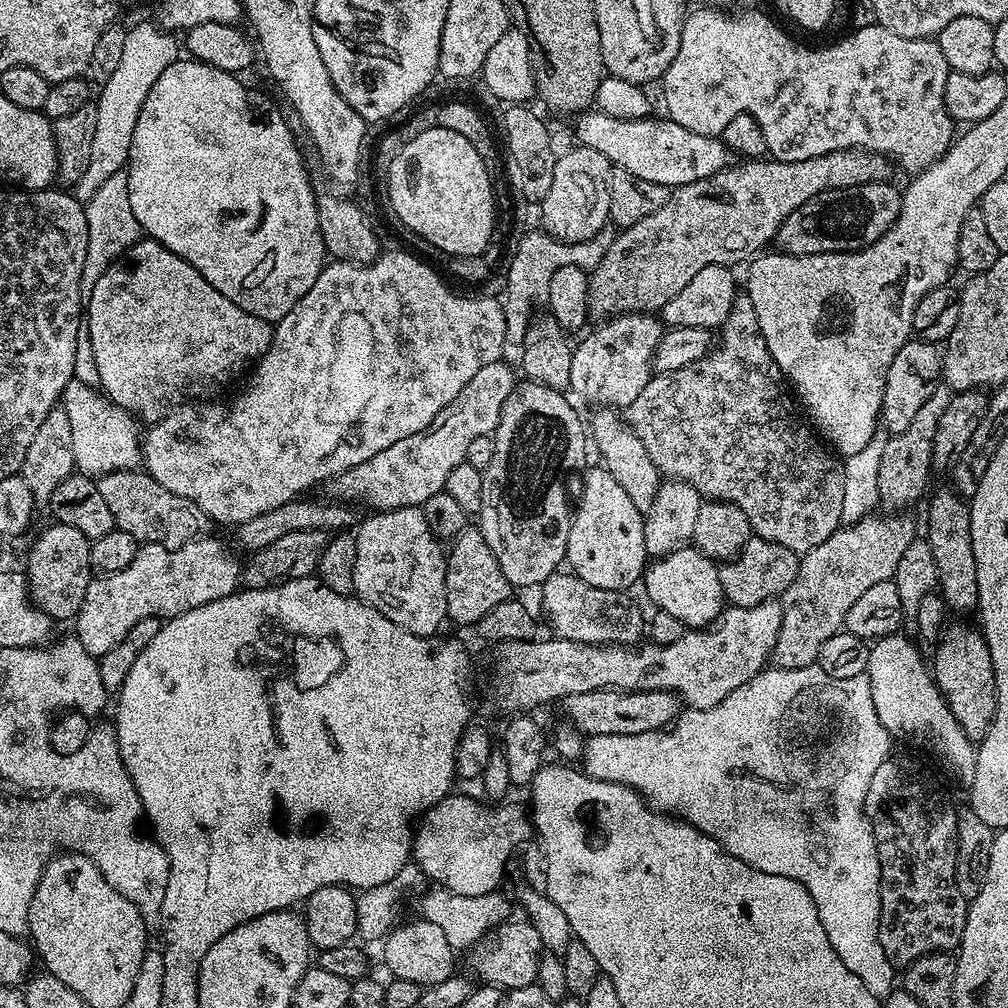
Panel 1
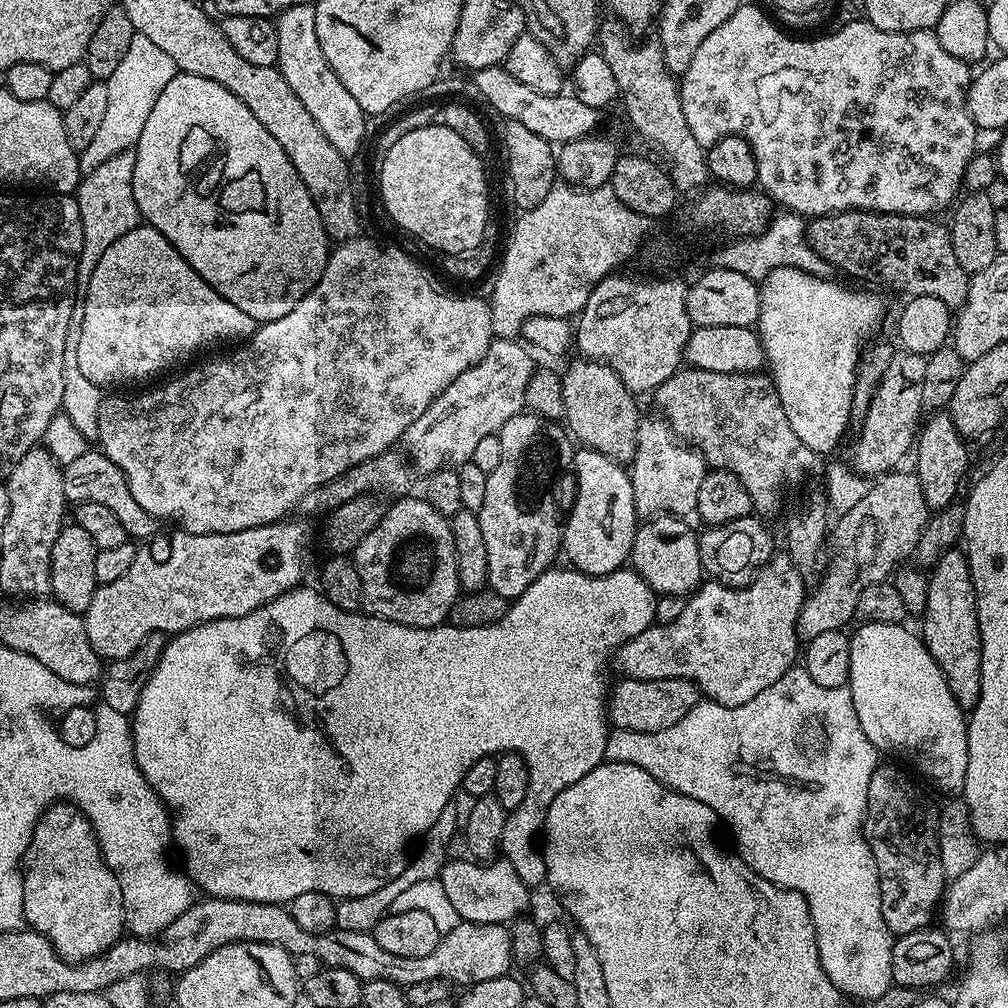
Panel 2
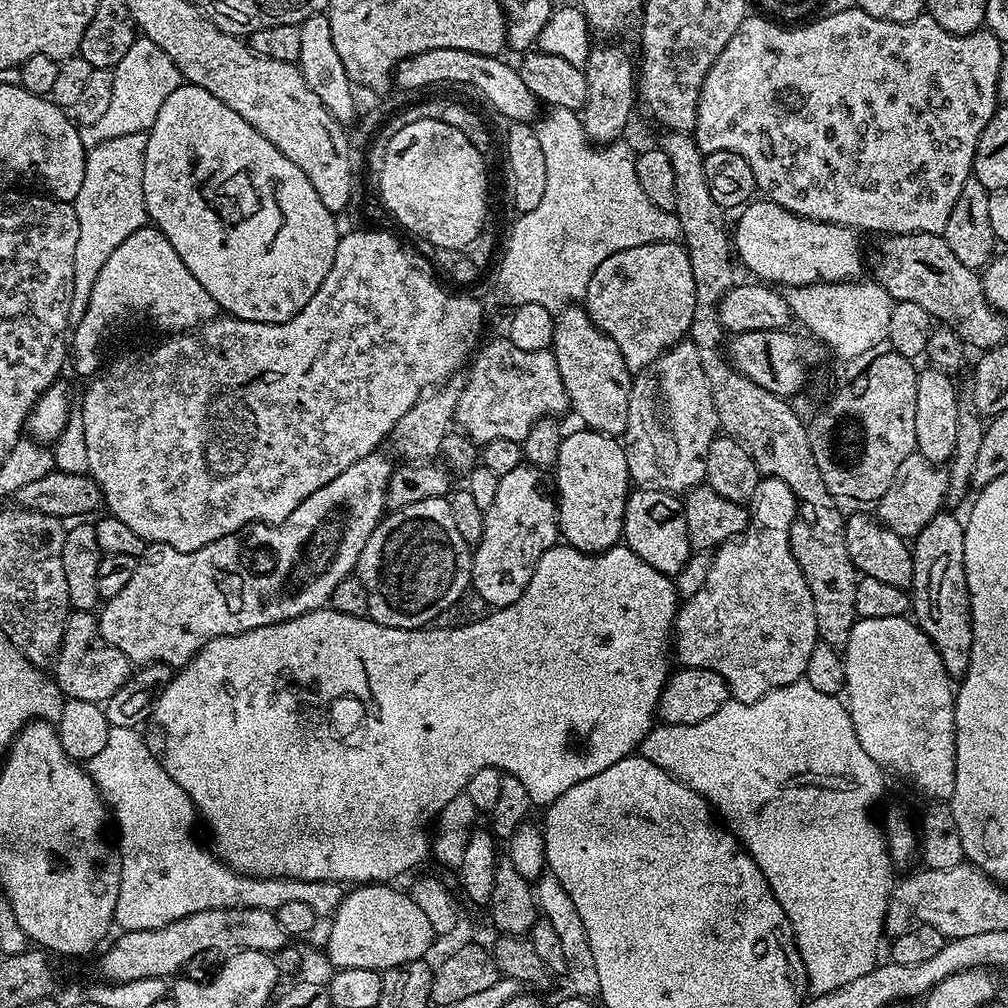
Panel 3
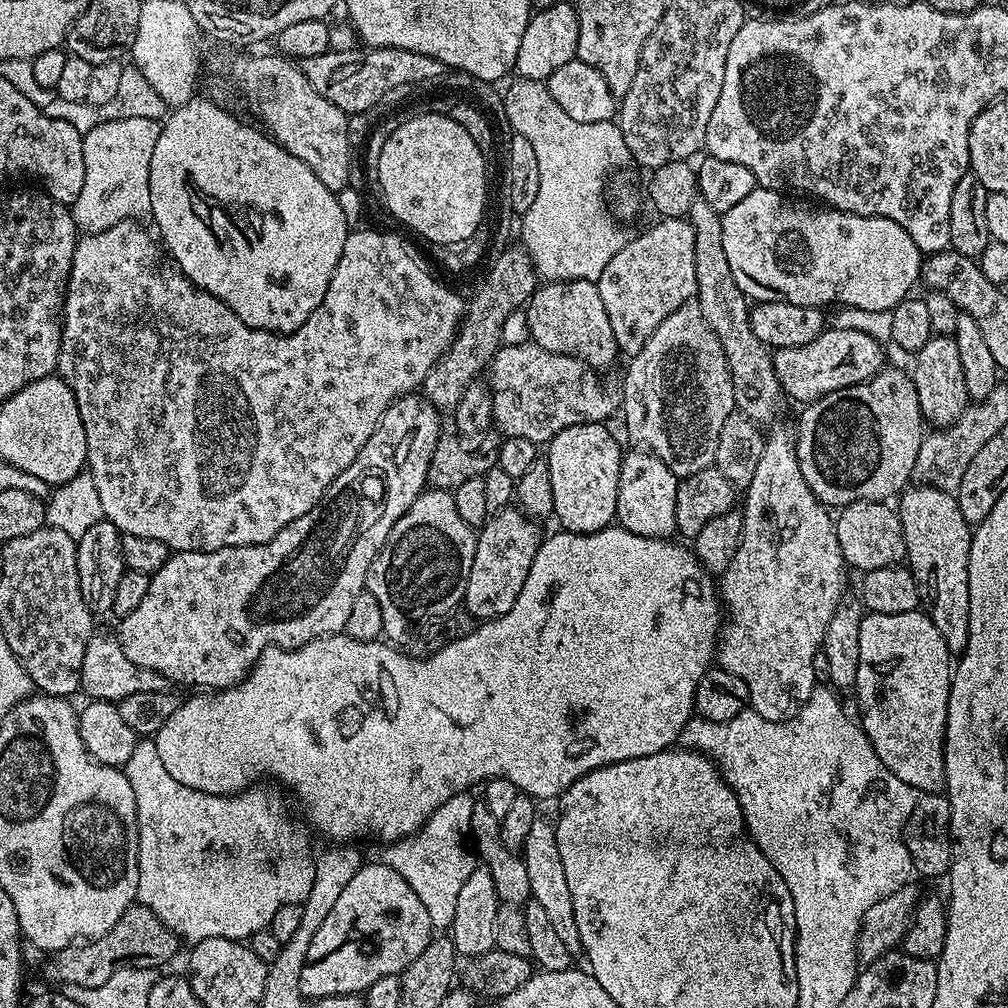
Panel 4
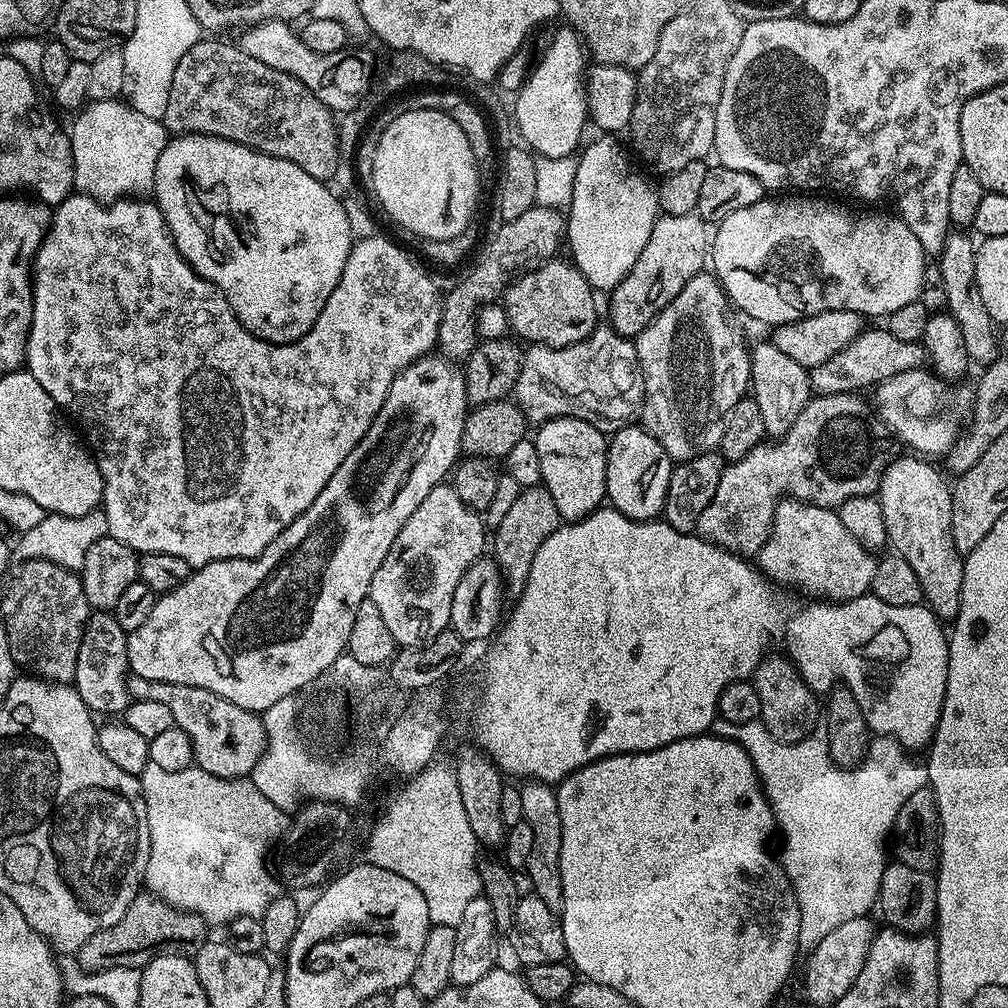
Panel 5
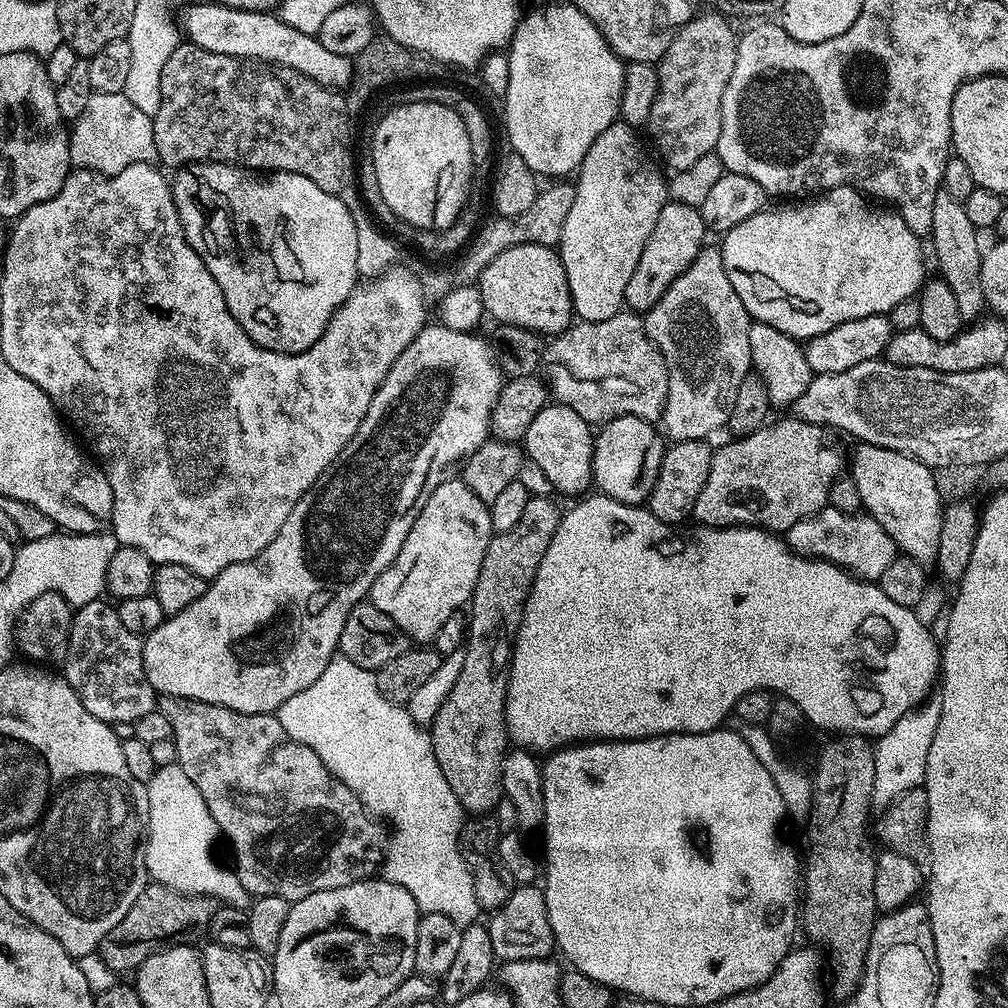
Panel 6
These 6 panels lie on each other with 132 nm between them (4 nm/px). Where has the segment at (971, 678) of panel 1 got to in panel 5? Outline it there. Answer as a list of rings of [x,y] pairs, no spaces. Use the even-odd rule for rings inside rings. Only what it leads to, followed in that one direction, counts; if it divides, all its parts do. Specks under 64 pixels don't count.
[[[916,454],[889,459],[880,476],[878,499],[882,518],[886,518],[886,534],[895,555],[906,558],[922,582],[924,600],[937,620],[955,621],[960,609],[960,591],[964,573],[964,556],[950,538],[952,488],[940,477],[935,463]]]

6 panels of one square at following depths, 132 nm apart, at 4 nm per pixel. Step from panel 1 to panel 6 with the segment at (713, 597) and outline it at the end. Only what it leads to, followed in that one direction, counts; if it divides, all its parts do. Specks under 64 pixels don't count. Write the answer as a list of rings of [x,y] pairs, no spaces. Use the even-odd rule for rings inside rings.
[[[619,416],[595,433],[592,445],[592,478],[595,487],[603,495],[623,504],[643,505],[654,490],[654,482],[658,482],[658,470],[662,466],[666,447],[657,425],[637,416]]]

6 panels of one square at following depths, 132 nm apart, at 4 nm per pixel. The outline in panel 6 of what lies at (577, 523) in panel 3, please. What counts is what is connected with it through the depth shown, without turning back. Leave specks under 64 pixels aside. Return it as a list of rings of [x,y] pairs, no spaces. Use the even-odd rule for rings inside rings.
[[[549,402],[542,410],[538,410],[538,418],[530,422],[522,447],[527,459],[538,462],[538,466],[542,466],[546,478],[550,478],[552,487],[557,493],[561,492],[564,496],[576,498],[587,493],[594,484],[592,478],[593,439],[593,425],[587,424],[577,412],[570,410],[570,406]]]

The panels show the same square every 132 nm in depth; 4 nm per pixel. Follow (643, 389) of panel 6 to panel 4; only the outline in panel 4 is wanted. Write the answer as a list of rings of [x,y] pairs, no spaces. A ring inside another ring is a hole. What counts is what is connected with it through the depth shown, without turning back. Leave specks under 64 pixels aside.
[[[534,343],[504,344],[496,351],[490,365],[490,387],[492,389],[492,419],[495,427],[504,436],[530,438],[538,446],[547,445],[562,430],[579,424],[604,424],[612,411],[617,411],[618,400],[604,389],[601,373],[578,358],[554,354],[542,350]]]

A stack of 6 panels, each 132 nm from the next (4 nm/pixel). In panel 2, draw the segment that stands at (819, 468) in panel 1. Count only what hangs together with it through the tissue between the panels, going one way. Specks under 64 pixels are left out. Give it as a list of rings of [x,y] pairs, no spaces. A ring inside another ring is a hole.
[[[684,366],[656,388],[654,399],[660,407],[659,415],[667,420],[683,443],[702,453],[709,469],[732,472],[738,482],[746,486],[746,494],[750,494],[752,507],[761,517],[769,518],[768,516],[774,515],[784,504],[784,491],[791,484],[798,483],[804,472],[812,472],[820,464],[821,457],[810,450],[810,446],[802,446],[798,434],[794,434],[790,418],[786,418],[786,410],[782,410],[782,398],[778,398],[778,390],[771,375],[763,371],[714,374],[714,370]]]

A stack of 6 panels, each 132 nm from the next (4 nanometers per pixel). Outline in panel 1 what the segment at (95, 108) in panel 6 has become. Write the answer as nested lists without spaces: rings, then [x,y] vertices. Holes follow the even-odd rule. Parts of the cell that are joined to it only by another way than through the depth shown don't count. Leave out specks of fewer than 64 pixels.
[[[127,171],[110,174],[94,198],[84,204],[86,226],[88,227],[88,241],[86,242],[86,263],[82,265],[82,286],[80,292],[88,297],[94,290],[94,282],[106,274],[111,264],[119,260],[129,248],[133,248],[142,239],[140,223],[134,218],[134,209],[130,206],[130,186]]]

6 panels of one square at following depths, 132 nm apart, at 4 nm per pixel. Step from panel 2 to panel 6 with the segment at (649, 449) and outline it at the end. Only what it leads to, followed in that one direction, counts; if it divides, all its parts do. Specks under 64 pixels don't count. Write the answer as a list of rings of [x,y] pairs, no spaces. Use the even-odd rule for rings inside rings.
[[[719,247],[701,248],[698,258],[694,258],[694,262],[690,262],[690,266],[686,266],[686,270],[682,270],[682,274],[674,278],[674,282],[670,282],[666,294],[658,298],[658,302],[649,312],[643,313],[643,318],[648,339],[662,354],[668,371],[668,393],[662,417],[663,435],[672,442],[712,438],[719,428],[723,429],[727,425],[730,410],[734,410],[734,394],[738,394],[742,378],[746,378],[753,371],[750,326],[754,321],[746,306],[742,306],[738,290],[730,286],[730,278],[726,274]]]

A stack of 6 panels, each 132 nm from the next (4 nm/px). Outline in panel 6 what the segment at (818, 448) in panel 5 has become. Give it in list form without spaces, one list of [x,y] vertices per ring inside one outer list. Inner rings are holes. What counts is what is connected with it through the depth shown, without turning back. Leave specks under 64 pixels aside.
[[[795,418],[772,423],[765,423],[764,427],[757,432],[751,432],[749,436],[729,439],[729,444],[713,451],[710,474],[706,474],[706,486],[702,486],[698,502],[694,502],[692,516],[696,524],[709,524],[712,528],[751,526],[784,534],[790,526],[794,526],[794,522],[829,507],[828,495],[832,483],[840,479],[840,467],[843,464],[845,467],[846,464],[845,457],[844,460],[840,457],[839,450],[828,444],[829,433],[821,425]]]

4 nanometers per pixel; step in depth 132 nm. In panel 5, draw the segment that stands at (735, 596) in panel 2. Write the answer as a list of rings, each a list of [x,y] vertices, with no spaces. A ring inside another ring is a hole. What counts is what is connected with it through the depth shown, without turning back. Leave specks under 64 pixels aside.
[[[764,342],[757,348],[751,349],[752,379],[750,381],[750,395],[758,402],[758,410],[762,410],[762,426],[769,437],[779,438],[794,426],[798,414],[808,405],[813,395],[809,369],[798,366],[794,358],[782,354],[778,346],[771,342]],[[791,498],[781,500],[774,510],[768,541],[758,553],[758,567],[773,585],[783,586],[788,590],[799,590],[805,597],[819,598],[824,602],[857,600],[859,596],[869,595],[874,582],[876,561],[877,557],[864,548],[862,542],[858,542],[858,538],[854,538],[854,534],[846,530],[846,526],[842,526],[839,511],[820,508],[817,504],[806,504],[802,500]],[[769,655],[761,660],[754,673],[754,683],[760,699],[760,720],[779,744],[797,744],[817,731],[816,723],[822,720],[822,704],[817,693],[800,677],[791,660],[783,655]]]

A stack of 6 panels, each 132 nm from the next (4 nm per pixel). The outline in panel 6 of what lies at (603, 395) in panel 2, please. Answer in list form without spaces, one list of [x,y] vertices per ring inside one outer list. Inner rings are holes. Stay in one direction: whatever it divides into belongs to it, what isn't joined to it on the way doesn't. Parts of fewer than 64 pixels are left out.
[[[519,244],[510,246],[510,250],[502,250],[502,254],[498,254],[498,258],[494,258],[486,270],[482,270],[478,287],[484,311],[489,317],[493,316],[493,321],[522,326],[531,332],[539,332],[544,338],[559,336],[574,323],[570,286],[566,282],[566,270],[555,247],[547,244]]]

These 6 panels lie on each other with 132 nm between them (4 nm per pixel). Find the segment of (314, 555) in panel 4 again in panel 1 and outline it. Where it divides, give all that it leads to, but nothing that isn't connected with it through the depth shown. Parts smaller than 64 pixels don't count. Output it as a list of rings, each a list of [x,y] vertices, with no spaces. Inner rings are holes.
[[[208,535],[187,540],[179,546],[141,543],[134,554],[134,562],[130,562],[126,570],[106,572],[92,579],[74,621],[74,634],[84,649],[98,658],[118,646],[142,618],[177,616],[237,591],[242,584],[241,557],[236,557],[222,541]]]

